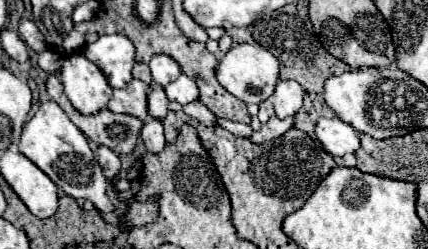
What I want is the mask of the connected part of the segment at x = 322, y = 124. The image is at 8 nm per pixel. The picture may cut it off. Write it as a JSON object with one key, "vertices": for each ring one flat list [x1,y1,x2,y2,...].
{"vertices":[[335,116,319,118,315,134,323,148,333,156,345,156,347,152,355,152,361,146,359,132]]}

